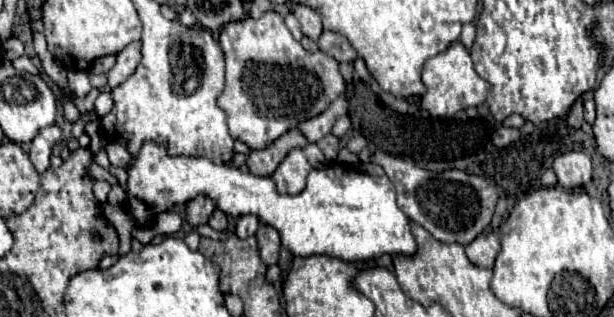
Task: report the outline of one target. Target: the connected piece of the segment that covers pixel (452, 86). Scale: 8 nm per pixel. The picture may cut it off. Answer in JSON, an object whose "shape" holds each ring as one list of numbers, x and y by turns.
{"shape":[[461,42,451,44,445,52,427,60,423,66,421,80,427,86,427,94,421,100,421,108,427,110,431,116,455,116,461,110,483,104,489,95,489,84,477,76,471,56]]}

